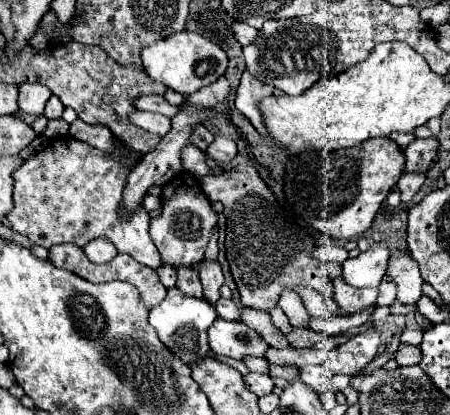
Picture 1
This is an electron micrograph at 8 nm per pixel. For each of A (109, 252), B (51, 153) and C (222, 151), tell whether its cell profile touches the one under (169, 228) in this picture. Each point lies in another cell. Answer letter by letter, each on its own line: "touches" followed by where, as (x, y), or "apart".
A: apart
B: touches (154, 243)
C: apart

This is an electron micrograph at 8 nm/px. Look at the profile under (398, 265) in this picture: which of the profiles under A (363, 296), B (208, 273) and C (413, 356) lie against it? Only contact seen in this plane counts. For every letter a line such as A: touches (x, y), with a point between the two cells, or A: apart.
A: apart
B: apart
C: apart

